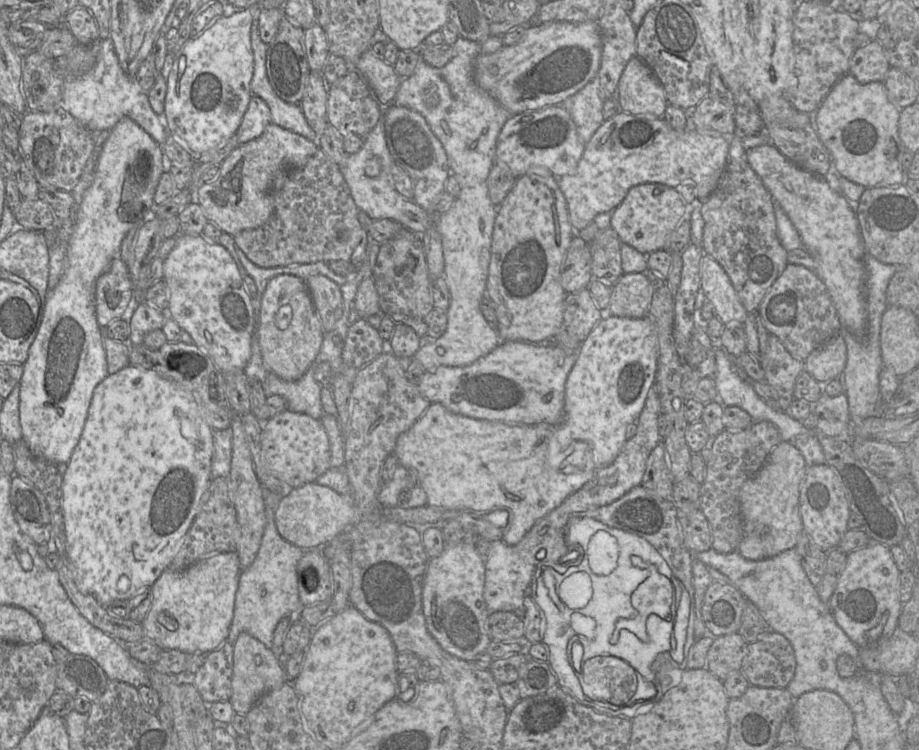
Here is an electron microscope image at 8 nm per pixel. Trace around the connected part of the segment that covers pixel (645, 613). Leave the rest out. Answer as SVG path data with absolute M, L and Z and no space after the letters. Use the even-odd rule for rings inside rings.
M631 556L631 563L635 567L648 569L650 575L631 595L631 604L636 610L635 617L617 620L614 632L609 639L611 645L617 644L622 629L629 630L642 642L648 642L649 636L646 631L646 620L650 614L656 614L666 621L670 620L673 598L671 581L666 576L660 574L654 565L646 563L639 556Z

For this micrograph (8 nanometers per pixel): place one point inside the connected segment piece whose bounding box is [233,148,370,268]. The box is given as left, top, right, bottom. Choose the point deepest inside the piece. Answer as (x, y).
(315, 218)

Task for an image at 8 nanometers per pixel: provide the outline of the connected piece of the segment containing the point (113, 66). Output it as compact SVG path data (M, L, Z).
M110 37L98 40L96 43L95 66L79 77L69 72L65 74L60 106L91 133L111 130L122 118L129 117L159 145L163 146L167 137L167 129L162 117L153 111L147 92L142 89L135 77L124 72Z

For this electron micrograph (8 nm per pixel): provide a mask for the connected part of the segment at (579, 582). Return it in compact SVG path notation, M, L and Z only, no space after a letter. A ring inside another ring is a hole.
M575 572L560 583L558 595L570 609L584 608L593 594L592 582L586 572Z

